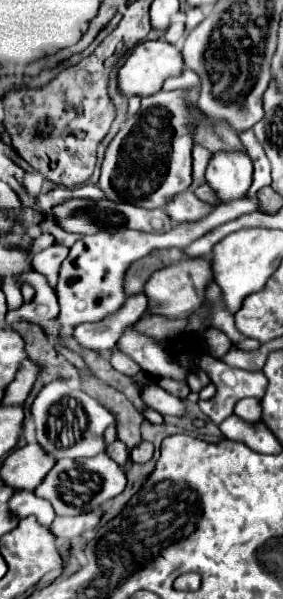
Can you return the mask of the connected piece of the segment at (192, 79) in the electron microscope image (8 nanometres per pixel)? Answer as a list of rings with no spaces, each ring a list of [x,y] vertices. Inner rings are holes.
[[[182,69],[182,73],[178,77],[168,77],[168,81],[164,81],[162,89],[188,89],[198,85],[198,75],[190,69]]]

